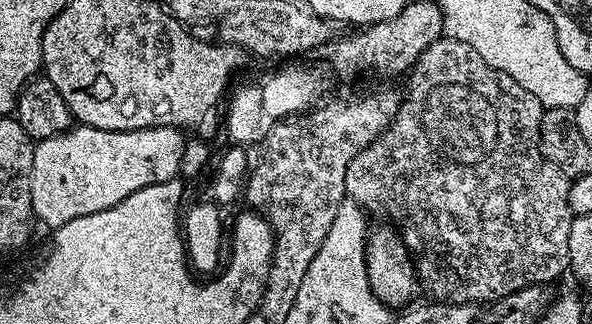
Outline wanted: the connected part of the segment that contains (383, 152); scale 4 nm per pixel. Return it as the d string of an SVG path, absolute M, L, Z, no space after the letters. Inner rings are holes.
M443 35L441 40L432 42L432 46L428 46L428 50L420 54L420 58L408 73L408 79L410 81L406 84L406 96L404 92L393 122L382 131L377 140L373 140L367 148L360 150L356 158L352 158L352 162L348 162L347 197L357 202L363 210L370 210L374 204L376 211L383 212L391 220L387 221L396 229L411 254L419 285L423 289L427 288L435 301L482 306L518 292L529 284L546 284L556 279L561 272L565 273L570 262L568 230L572 230L574 221L568 206L570 180L559 168L549 164L542 157L542 151L538 149L538 131L544 111L542 104L536 98L532 98L532 94L524 90L524 86L508 78L508 74L488 66L488 62L484 62L484 58L480 58L480 54L472 50L472 46L454 40L448 35Z

